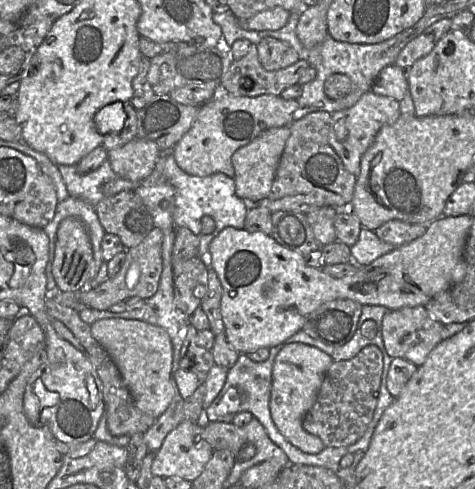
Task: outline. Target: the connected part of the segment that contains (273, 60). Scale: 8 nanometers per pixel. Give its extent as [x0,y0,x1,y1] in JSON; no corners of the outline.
[257,37,299,71]

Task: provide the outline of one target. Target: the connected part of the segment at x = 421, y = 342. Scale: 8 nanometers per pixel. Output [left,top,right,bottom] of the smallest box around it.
[381,306,443,366]

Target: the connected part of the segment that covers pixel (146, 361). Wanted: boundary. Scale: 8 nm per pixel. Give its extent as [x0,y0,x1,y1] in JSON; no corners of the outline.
[91,319,174,418]

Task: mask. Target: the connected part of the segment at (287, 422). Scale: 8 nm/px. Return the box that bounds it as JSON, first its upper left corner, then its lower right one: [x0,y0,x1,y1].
[270,344,334,454]

